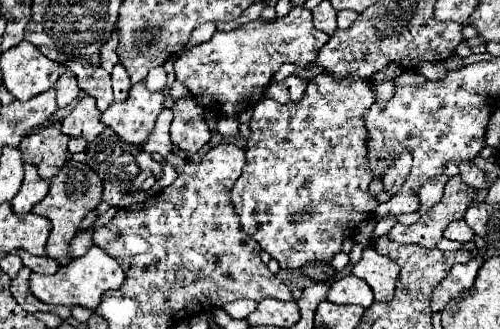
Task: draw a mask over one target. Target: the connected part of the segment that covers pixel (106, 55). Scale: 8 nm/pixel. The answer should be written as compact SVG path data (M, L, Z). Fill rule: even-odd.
M111 38L109 42L105 42L101 48L99 48L99 56L101 56L101 68L111 72L113 66L119 62L117 54L115 54L115 48L117 48L117 38Z

